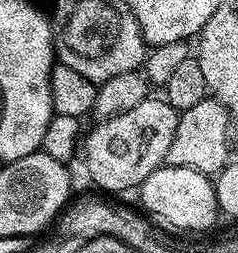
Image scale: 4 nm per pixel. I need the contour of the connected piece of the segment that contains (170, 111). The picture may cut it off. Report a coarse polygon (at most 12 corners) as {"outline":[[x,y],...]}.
{"outline":[[148,97],[85,136],[99,192],[130,191],[166,162],[178,110]]}

